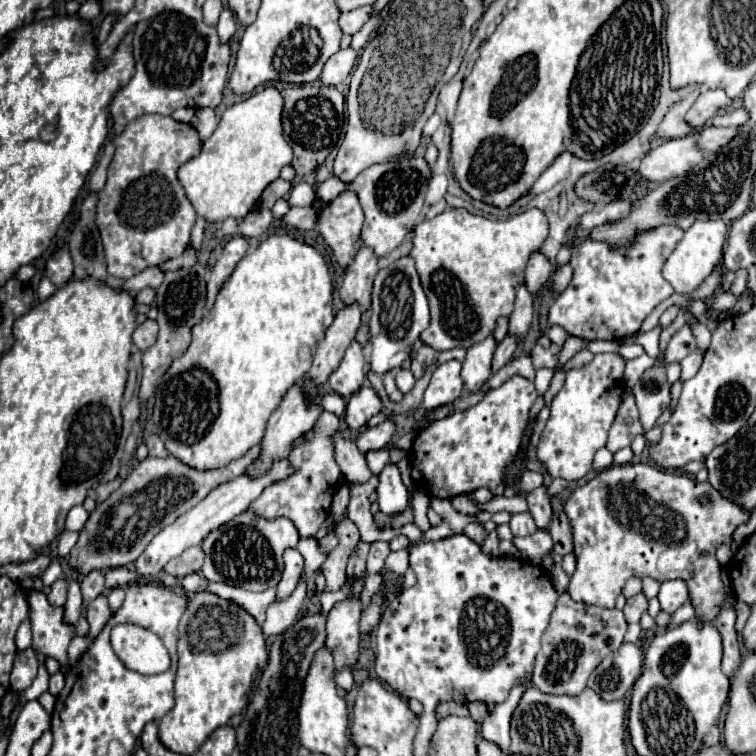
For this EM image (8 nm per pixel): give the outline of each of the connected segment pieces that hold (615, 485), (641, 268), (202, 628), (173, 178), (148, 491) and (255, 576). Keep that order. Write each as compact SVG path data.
M613 464L591 478L585 486L573 490L565 502L565 514L573 530L573 544L577 568L569 582L569 594L577 602L613 608L625 582L633 576L651 576L659 582L683 578L689 586L691 602L699 608L701 622L713 622L725 602L725 588L721 582L721 566L715 550L731 542L733 530L749 518L749 512L729 504L709 482L697 482L685 474L659 470L651 464Z
M661 226L641 234L627 250L609 250L607 244L589 240L573 246L573 280L551 304L547 326L561 326L569 336L583 340L621 340L637 332L653 308L673 294L673 286L661 276L661 268L681 236L681 228Z
M199 590L187 604L179 622L179 668L175 678L175 706L159 722L161 742L177 754L193 754L219 726L225 726L233 714L247 706L247 690L253 684L253 674L267 666L267 648L261 626L239 604L225 600L209 590Z
M145 114L131 120L127 128L113 138L113 144L115 144L115 156L109 164L107 184L103 190L95 192L97 196L95 224L101 234L107 272L113 278L127 280L149 266L159 266L171 258L181 256L183 250L189 246L189 236L191 236L191 228L195 226L197 214L185 194L185 188L177 178L177 170L183 162L199 154L201 140L191 124L177 122L171 116Z
M261 444L253 446L245 456L215 470L197 470L173 456L165 460L151 456L145 458L121 482L121 486L91 512L85 528L81 530L79 542L69 552L69 566L77 568L83 574L89 574L91 570L117 568L135 562L155 534L159 534L165 526L173 524L183 512L199 504L213 488L243 474L249 464L259 458L259 454Z
M249 510L207 534L201 544L205 552L201 570L209 582L223 582L251 592L261 592L279 584L283 572L283 550L289 546L297 546L297 542L297 528L289 518L267 520Z

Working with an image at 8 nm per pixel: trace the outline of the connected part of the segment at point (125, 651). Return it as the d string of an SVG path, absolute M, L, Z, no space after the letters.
M119 624L111 632L111 644L123 664L141 674L159 674L171 666L161 638L135 624Z

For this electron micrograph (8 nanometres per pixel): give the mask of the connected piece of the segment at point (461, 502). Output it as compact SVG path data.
M465 494L453 497L451 499L451 503L453 508L459 512L463 512L464 514L476 514L481 511L478 507L471 503L470 499L468 499Z

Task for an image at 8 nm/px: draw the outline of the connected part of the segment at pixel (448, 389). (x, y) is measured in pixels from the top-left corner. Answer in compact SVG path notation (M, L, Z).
M449 360L441 366L431 376L431 382L425 390L423 396L423 408L425 410L435 410L447 402L453 402L461 396L463 392L463 380L461 380L461 362L459 360Z

